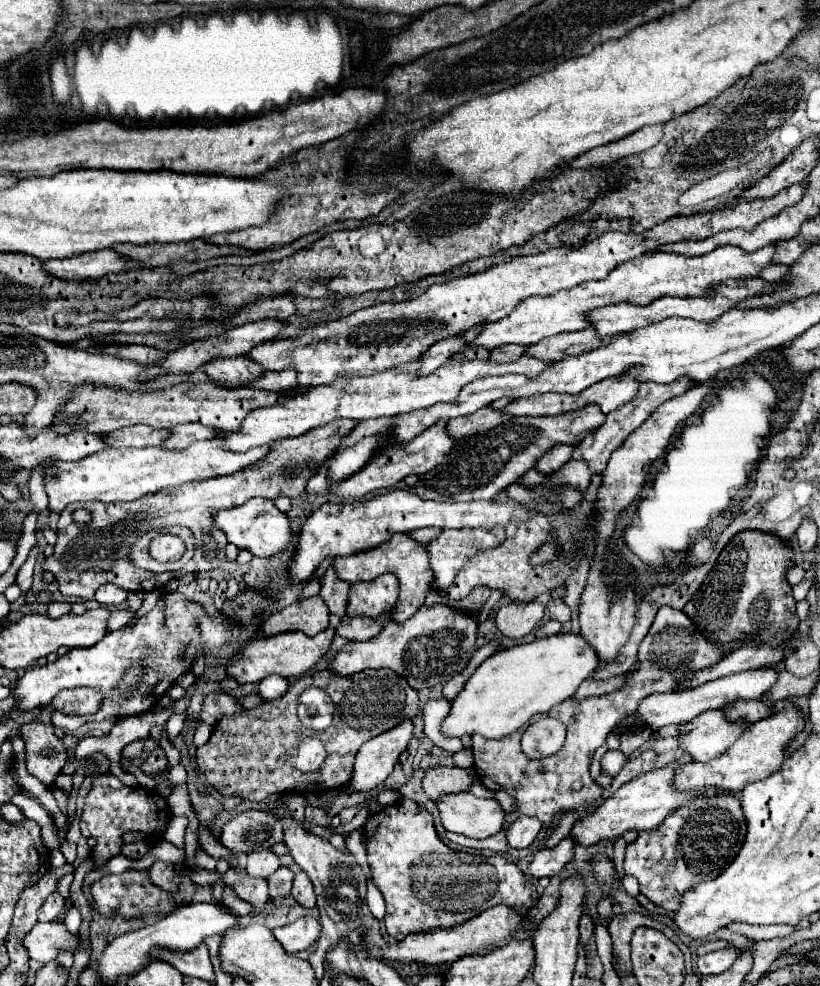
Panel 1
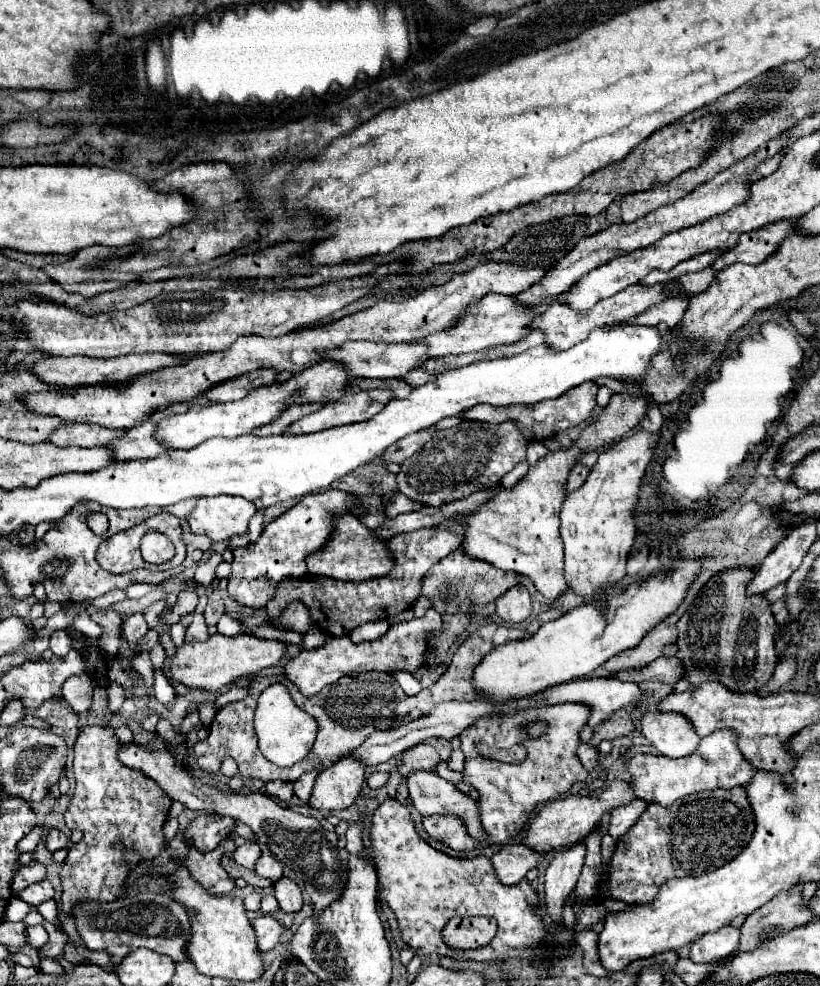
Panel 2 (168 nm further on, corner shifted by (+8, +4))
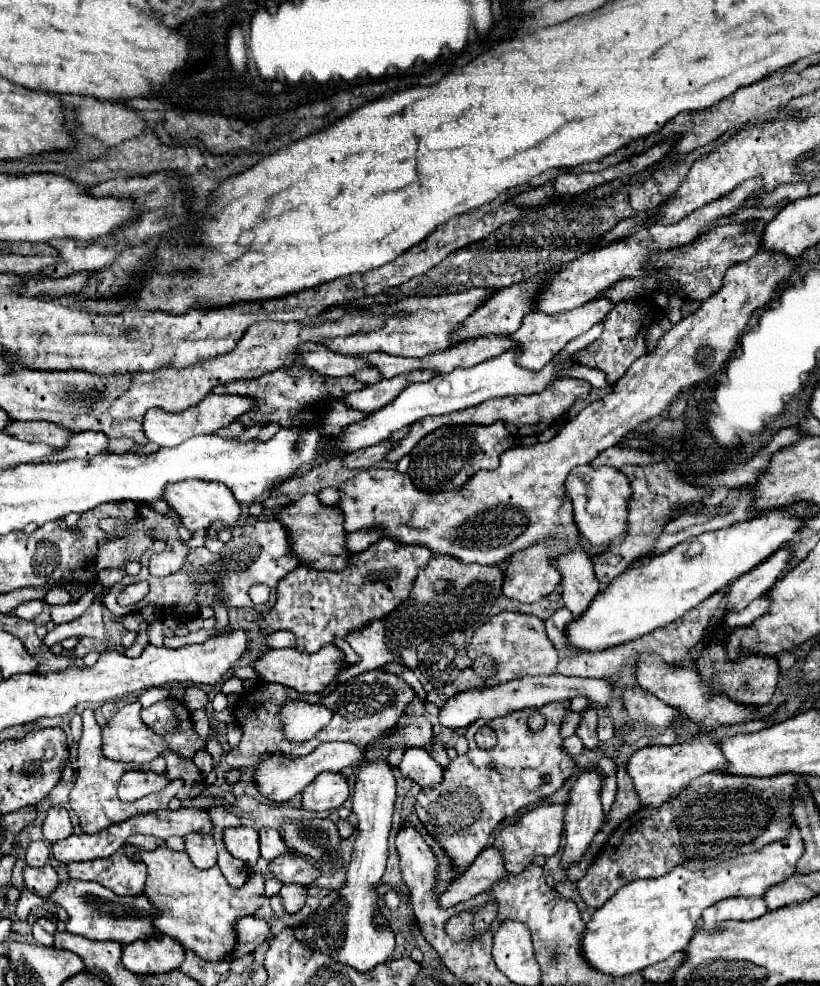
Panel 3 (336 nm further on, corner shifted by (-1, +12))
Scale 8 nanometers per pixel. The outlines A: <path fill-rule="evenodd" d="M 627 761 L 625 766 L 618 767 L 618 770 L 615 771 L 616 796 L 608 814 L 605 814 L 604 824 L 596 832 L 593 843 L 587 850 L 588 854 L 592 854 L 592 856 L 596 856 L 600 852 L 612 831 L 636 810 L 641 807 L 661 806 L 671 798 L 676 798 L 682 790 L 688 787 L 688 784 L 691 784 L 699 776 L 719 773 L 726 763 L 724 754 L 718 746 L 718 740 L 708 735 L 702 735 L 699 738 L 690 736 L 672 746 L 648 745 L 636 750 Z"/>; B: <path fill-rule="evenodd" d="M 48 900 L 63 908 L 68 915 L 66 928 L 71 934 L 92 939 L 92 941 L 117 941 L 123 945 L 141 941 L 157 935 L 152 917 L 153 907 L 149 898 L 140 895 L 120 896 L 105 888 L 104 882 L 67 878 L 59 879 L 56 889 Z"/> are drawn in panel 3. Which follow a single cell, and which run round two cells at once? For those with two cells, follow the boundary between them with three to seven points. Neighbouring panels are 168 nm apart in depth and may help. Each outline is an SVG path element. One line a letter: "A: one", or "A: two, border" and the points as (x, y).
A: two, border (625, 766), (624, 769), (632, 782), (638, 803), (641, 806)
B: one

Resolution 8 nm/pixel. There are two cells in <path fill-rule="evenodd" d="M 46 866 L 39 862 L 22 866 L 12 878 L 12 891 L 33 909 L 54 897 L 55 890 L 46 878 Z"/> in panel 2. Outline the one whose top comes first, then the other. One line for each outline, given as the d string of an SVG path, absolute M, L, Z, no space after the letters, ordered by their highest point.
M35 861L27 866L22 866L12 878L12 891L15 892L15 896L20 897L22 890L27 889L27 886L31 886L31 884L45 880L45 875L46 866L39 862Z
M45 879L36 884L27 886L27 889L22 890L20 894L21 900L24 900L33 909L38 908L39 905L47 900L51 900L54 897L55 890L49 880Z

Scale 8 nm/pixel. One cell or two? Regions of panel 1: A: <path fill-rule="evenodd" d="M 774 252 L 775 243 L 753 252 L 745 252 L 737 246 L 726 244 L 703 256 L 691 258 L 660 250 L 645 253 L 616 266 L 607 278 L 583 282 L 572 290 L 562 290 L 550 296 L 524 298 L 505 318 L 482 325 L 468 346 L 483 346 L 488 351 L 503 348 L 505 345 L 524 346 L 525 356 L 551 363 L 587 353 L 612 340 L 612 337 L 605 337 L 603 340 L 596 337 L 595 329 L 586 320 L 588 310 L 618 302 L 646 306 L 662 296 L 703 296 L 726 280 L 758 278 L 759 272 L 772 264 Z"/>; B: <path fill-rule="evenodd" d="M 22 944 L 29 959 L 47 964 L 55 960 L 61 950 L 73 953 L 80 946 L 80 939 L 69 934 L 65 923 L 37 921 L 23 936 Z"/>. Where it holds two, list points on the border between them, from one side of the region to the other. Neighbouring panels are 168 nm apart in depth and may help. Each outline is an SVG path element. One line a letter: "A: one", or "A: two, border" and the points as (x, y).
A: two, border (589, 326), (572, 331), (562, 331), (526, 347)
B: one

